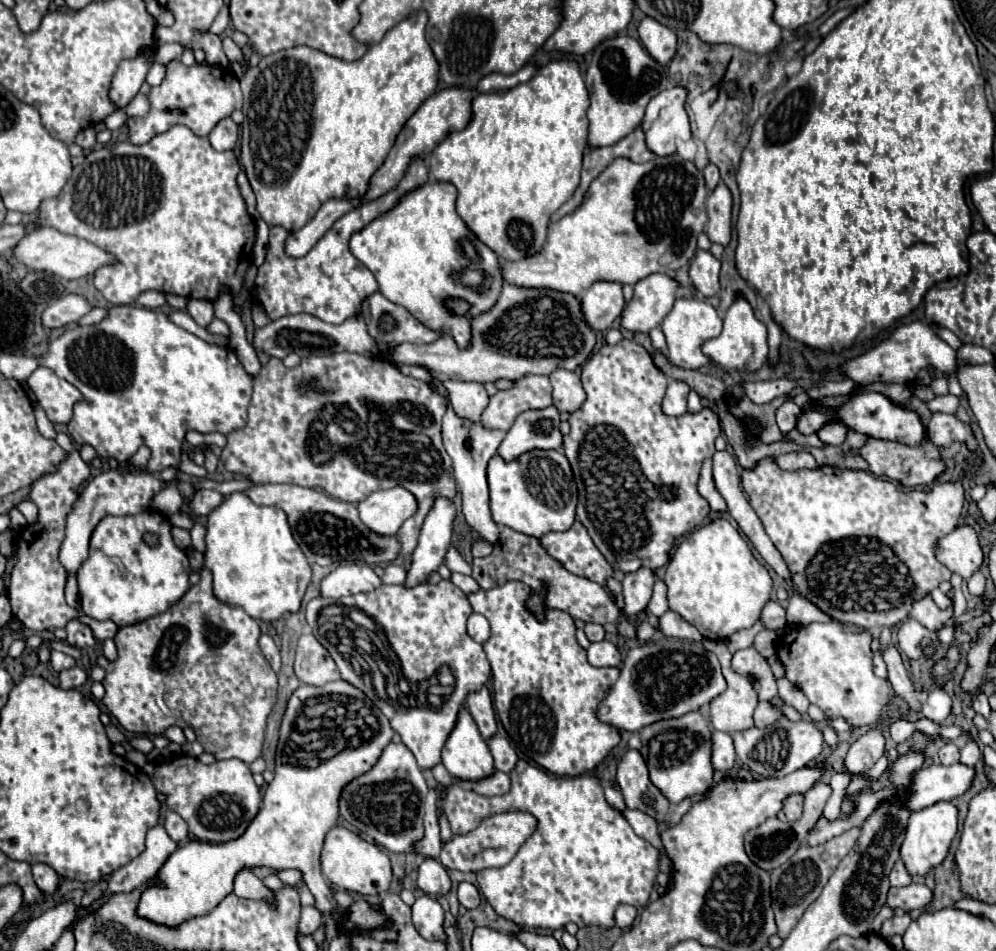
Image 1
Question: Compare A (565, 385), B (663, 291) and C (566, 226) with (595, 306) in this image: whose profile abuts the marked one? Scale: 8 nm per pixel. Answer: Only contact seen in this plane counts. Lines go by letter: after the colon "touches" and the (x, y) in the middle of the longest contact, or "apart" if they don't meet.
A: apart
B: touches (622, 310)
C: touches (603, 280)

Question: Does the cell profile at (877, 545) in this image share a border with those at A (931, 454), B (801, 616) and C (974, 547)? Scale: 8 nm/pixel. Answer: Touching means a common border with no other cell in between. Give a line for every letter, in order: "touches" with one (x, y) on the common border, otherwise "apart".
A: touches (873, 473)
B: touches (814, 604)
C: touches (937, 557)

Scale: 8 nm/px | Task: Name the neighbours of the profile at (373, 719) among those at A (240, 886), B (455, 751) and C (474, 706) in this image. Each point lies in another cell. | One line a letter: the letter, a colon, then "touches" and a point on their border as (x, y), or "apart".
A: touches (235, 878)
B: apart
C: apart

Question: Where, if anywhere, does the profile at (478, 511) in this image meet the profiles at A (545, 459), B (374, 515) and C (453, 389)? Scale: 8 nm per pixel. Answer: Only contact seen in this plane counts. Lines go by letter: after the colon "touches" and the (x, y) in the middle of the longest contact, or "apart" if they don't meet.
A: touches (488, 494)
B: apart
C: touches (460, 415)

